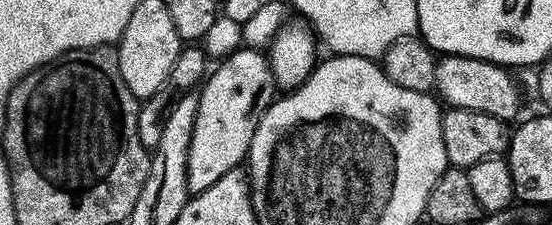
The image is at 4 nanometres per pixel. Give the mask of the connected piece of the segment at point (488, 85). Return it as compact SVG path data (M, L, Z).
M447 54L438 57L436 61L433 90L446 107L455 110L467 108L471 112L487 112L487 116L500 118L506 124L512 123L512 118L520 112L521 90L506 67L499 66L496 62L458 54Z

